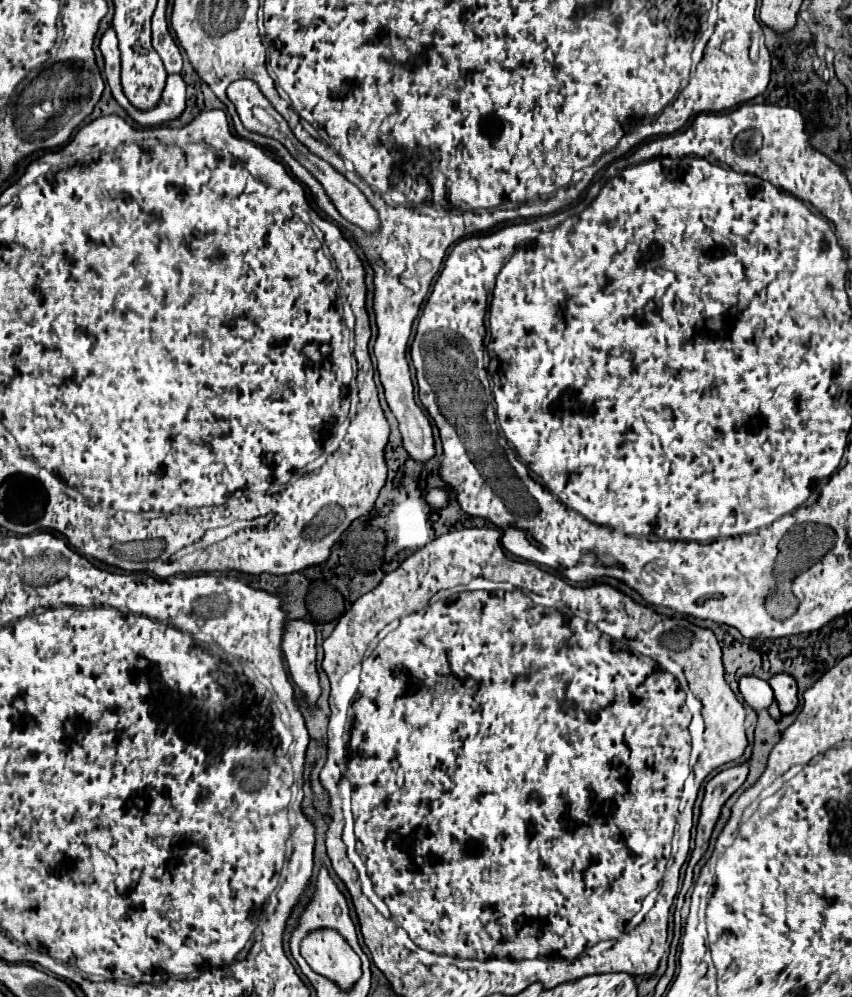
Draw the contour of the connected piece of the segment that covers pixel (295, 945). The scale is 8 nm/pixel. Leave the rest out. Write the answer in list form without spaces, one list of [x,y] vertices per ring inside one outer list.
[[[325,868],[319,870],[317,888],[315,888],[315,892],[313,892],[313,898],[311,898],[311,902],[309,902],[305,914],[301,916],[299,928],[297,928],[297,930],[293,932],[293,936],[291,936],[291,954],[293,954],[293,958],[297,960],[297,964],[299,964],[299,968],[301,968],[303,974],[309,972],[309,966],[307,966],[307,962],[305,962],[305,960],[301,958],[301,954],[299,954],[301,940],[303,940],[305,934],[309,934],[309,932],[313,932],[313,930],[321,930],[321,928],[333,928],[333,930],[337,930],[339,934],[343,934],[343,938],[347,940],[347,944],[353,944],[353,948],[357,948],[357,956],[359,956],[361,962],[363,962],[363,980],[367,980],[367,978],[369,978],[369,958],[365,956],[365,952],[361,950],[361,946],[359,946],[359,942],[357,942],[357,932],[355,932],[353,922],[351,922],[351,916],[349,916],[349,908],[347,908],[345,896],[337,890],[335,882],[331,880],[331,876],[329,876],[329,872],[327,872]]]

